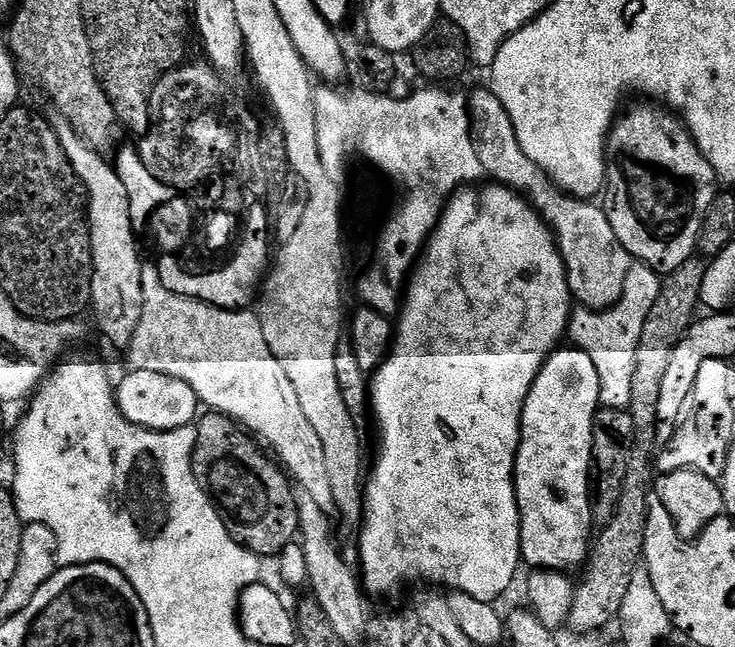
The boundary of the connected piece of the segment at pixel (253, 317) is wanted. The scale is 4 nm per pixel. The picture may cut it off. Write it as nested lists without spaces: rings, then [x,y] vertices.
[[[144,262],[142,263],[142,318],[134,330],[132,341],[127,346],[126,355],[135,370],[154,370],[154,374],[170,374],[170,378],[182,378],[182,382],[186,382],[190,390],[198,394],[205,409],[220,412],[257,437],[262,436],[269,444],[267,447],[275,453],[279,463],[286,469],[287,475],[299,488],[306,490],[310,498],[314,498],[322,514],[330,518],[337,515],[334,493],[330,490],[330,481],[326,475],[326,454],[322,454],[322,442],[318,439],[314,426],[310,426],[306,414],[302,414],[302,406],[298,403],[294,382],[290,382],[286,370],[282,370],[282,362],[278,362],[270,346],[266,346],[260,317],[255,311],[228,311],[194,297],[170,293],[159,280],[157,265]]]

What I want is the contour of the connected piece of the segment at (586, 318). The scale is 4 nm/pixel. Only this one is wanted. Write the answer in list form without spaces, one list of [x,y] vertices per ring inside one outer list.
[[[634,266],[626,278],[617,304],[603,310],[580,306],[573,311],[566,336],[575,347],[590,354],[590,362],[594,362],[594,370],[598,370],[600,402],[603,407],[628,408],[630,406],[634,366],[638,358],[638,342],[642,338],[642,326],[646,326],[646,318],[650,310],[654,302],[658,302],[660,281],[661,277],[653,268]]]

